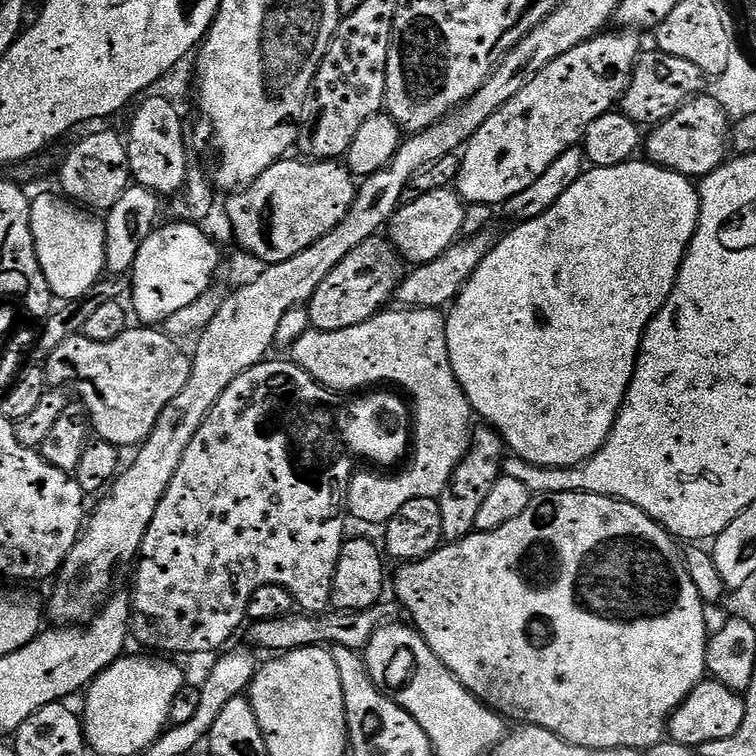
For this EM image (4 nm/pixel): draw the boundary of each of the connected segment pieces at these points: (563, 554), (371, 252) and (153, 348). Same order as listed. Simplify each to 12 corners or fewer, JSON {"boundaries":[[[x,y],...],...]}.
{"boundaries":[[[533,495],[401,563],[458,682],[647,750],[705,679],[677,541]],[[374,235],[326,276],[307,304],[333,332],[381,311],[406,268]],[[156,326],[66,338],[43,362],[99,439],[148,439],[192,376]]]}

